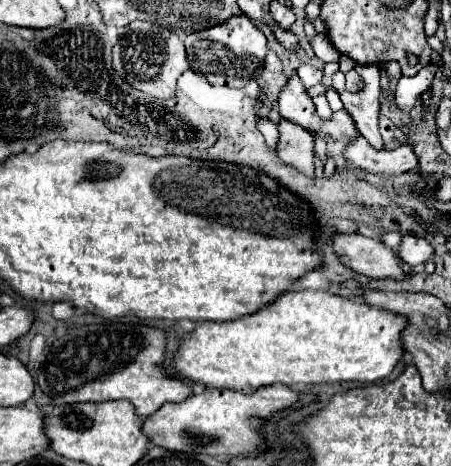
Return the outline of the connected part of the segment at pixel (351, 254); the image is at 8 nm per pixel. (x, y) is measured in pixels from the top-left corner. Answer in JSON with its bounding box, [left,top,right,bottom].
[331,233,407,279]

